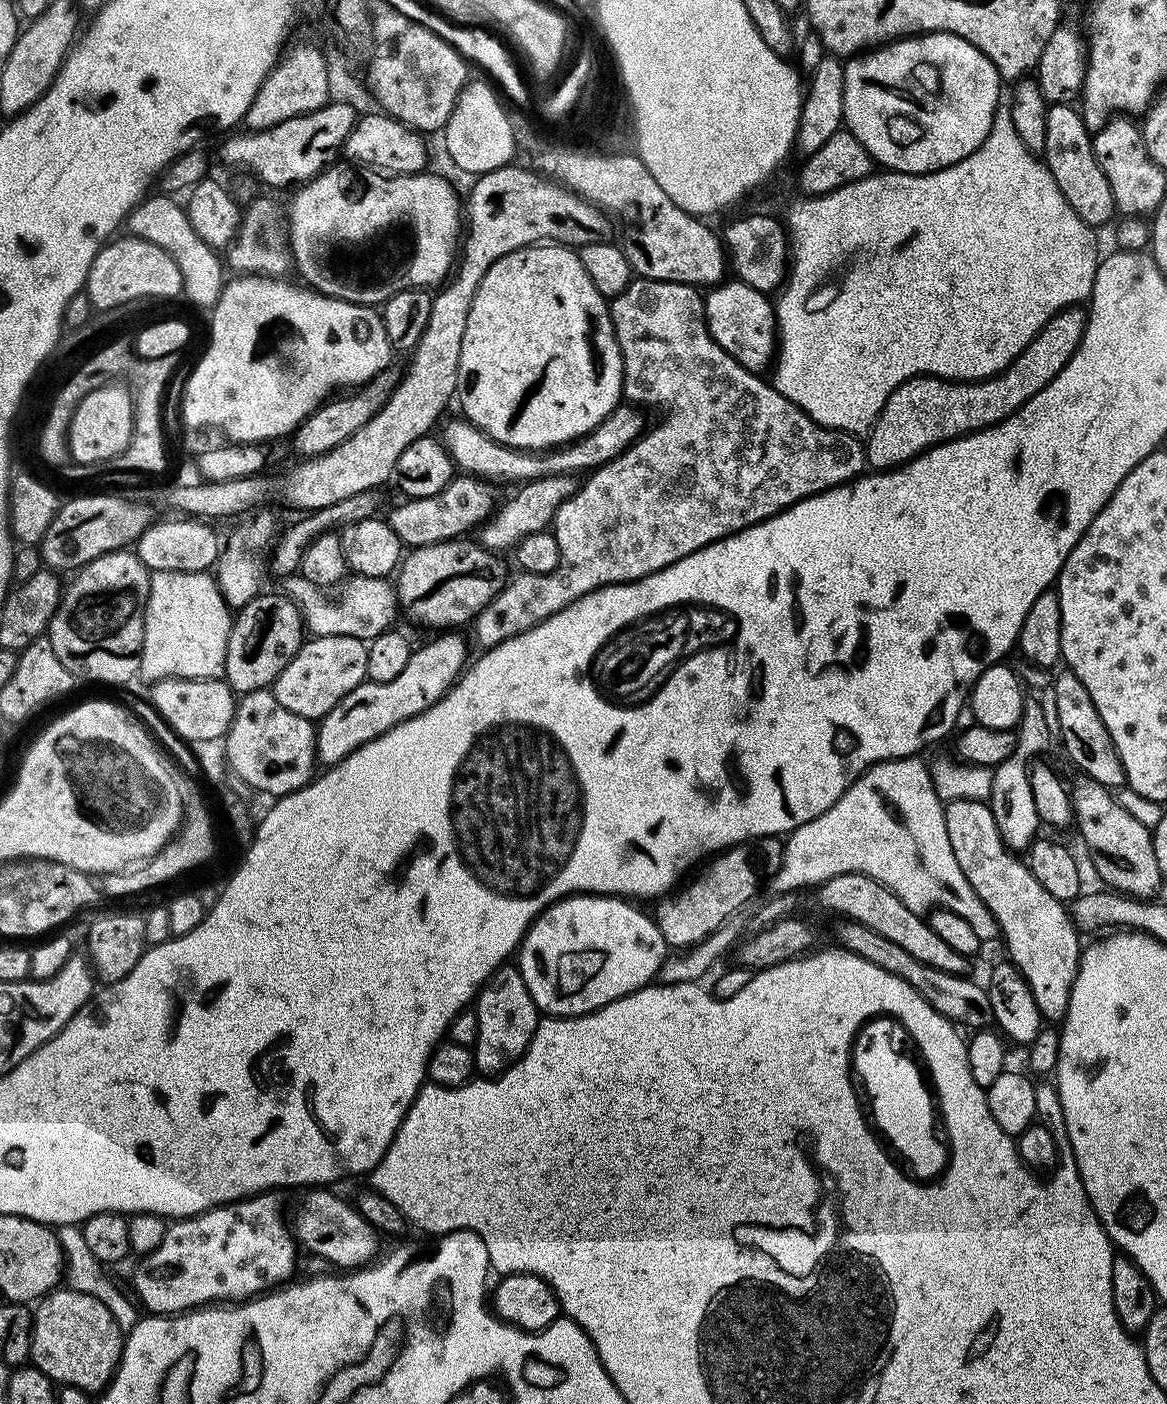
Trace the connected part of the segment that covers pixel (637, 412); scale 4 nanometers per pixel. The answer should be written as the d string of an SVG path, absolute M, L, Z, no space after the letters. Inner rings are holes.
M620 406L611 412L603 422L592 432L585 434L584 439L574 440L555 450L541 452L520 452L517 448L507 448L494 442L485 432L479 432L474 425L463 418L452 420L444 428L442 443L452 458L453 465L461 473L478 476L482 480L497 482L496 480L518 480L527 482L540 479L548 475L566 475L587 473L608 464L618 458L624 449L630 447L635 440L639 440L646 431L644 424L645 413L636 406Z

